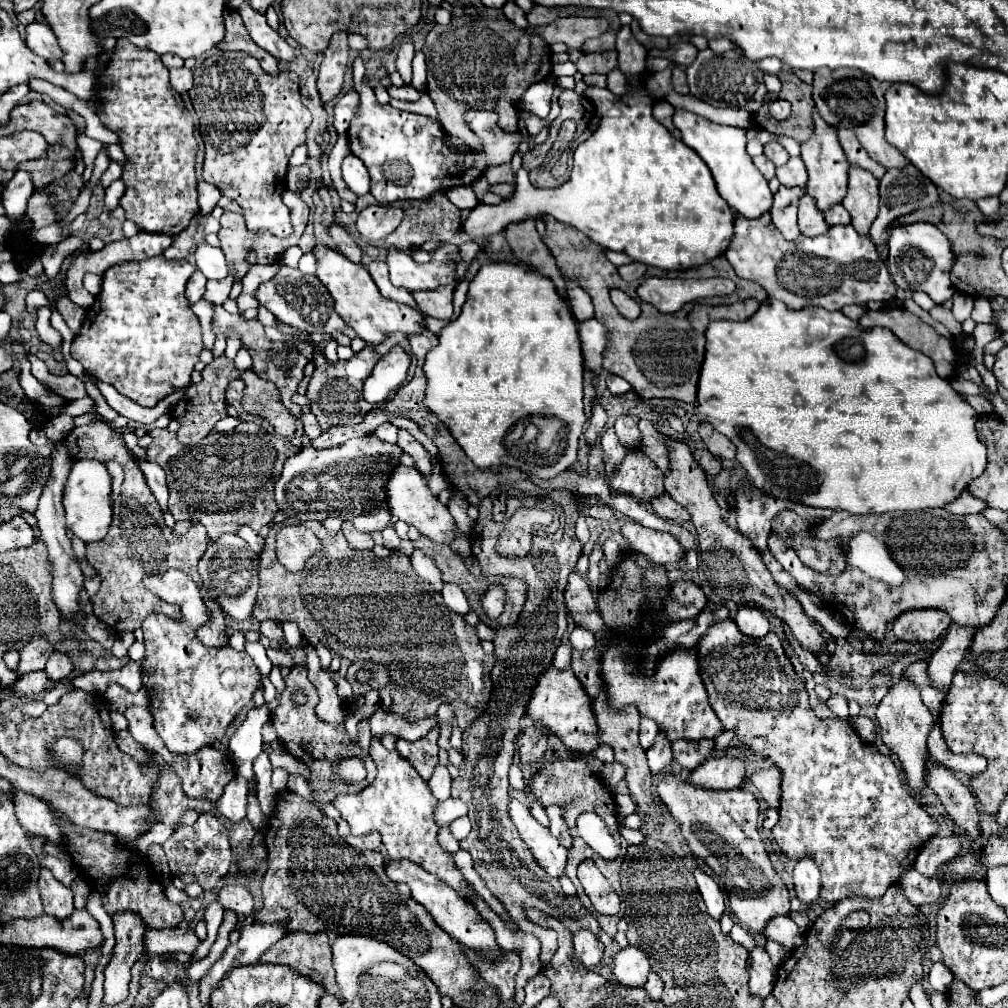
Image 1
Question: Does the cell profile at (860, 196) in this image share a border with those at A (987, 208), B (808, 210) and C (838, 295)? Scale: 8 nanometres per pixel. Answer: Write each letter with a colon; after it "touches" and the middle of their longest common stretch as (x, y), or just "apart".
A: apart
B: apart
C: touches (857, 230)

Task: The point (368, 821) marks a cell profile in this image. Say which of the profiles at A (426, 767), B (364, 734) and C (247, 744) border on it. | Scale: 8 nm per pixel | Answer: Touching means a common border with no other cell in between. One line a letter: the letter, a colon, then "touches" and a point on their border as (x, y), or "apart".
A: touches (411, 765)
B: touches (369, 744)
C: apart

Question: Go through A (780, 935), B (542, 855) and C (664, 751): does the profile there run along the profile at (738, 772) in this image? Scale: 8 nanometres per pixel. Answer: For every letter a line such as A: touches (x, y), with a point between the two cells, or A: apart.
A: apart
B: apart
C: apart

